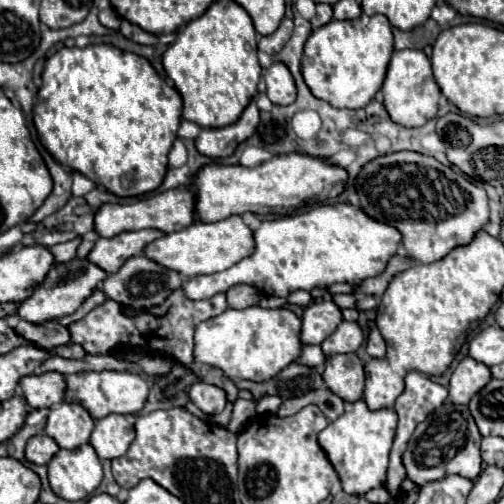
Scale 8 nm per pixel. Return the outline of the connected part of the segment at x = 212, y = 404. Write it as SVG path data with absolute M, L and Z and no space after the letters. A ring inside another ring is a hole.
M201 381L193 383L189 389L189 397L207 415L221 413L227 405L225 391L217 385L211 385L211 383L201 383Z

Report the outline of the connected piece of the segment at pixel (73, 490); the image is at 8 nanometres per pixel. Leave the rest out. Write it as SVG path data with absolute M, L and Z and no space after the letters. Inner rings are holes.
M89 443L73 451L59 449L47 467L51 489L67 501L89 497L103 479L101 461Z

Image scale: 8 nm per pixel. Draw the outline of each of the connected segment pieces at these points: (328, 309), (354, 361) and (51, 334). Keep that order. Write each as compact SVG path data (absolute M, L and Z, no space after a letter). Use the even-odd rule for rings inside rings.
M313 301L303 313L301 341L305 345L319 345L343 321L341 309L333 301Z
M355 353L331 355L325 363L323 379L327 387L345 401L355 403L363 397L365 371L361 359Z
M19 319L19 323L15 325L15 333L23 335L23 339L37 343L41 347L59 347L69 341L67 327L61 327L57 321L37 325L37 323L27 323L25 319Z

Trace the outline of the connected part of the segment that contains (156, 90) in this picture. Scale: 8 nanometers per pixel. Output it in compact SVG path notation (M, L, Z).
M105 43L87 45L85 49L63 47L47 59L41 77L43 77L43 85L37 93L37 103L33 107L33 123L35 123L35 129L39 133L43 147L53 155L53 159L57 163L69 167L71 171L79 171L81 175L87 175L87 179L91 179L95 185L103 185L109 193L113 193L117 197L139 197L139 195L155 191L161 185L161 181L165 179L165 173L167 173L167 155L171 151L173 141L177 139L177 127L181 123L181 107L183 105L181 105L181 95L175 89L165 85L165 81L155 73L155 69L151 67L151 63L145 57L121 51L121 49L117 49L113 45L105 45Z

